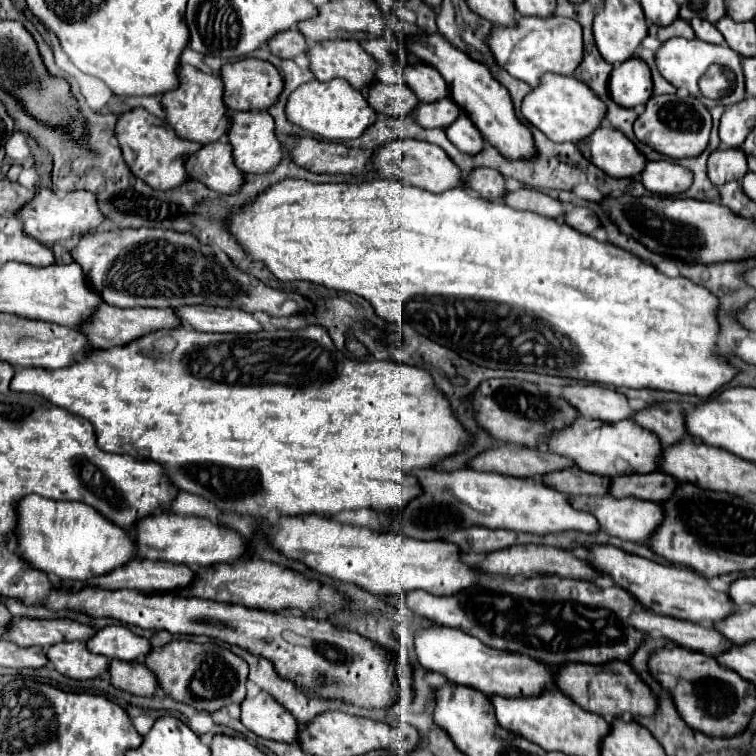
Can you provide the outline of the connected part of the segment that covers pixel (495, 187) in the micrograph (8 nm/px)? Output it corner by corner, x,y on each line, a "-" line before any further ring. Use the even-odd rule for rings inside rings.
474,168
474,170
470,170
464,176
464,186
470,188
470,190
476,190
486,200
502,198
506,194
502,174
492,170
492,168

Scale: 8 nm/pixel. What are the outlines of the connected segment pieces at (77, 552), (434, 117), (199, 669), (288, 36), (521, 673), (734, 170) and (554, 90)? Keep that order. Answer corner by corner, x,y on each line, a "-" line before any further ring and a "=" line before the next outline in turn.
28,494
18,500
16,514
14,542
18,554
32,564
32,568
60,580
84,582
130,562
134,556
134,544
128,534
84,502
60,502
=
446,96
436,102
420,102
414,108
414,114
422,128
446,128
450,122
454,122
454,118
458,118
460,106
456,106
456,102
=
172,640
162,648
152,648
144,658
144,666
154,672
158,688
164,694
196,710
216,712
232,702
240,704
246,696
248,664
218,642
196,644
190,640
=
282,30
268,42
268,48
280,58
296,58
298,54
304,54
308,46
298,30
=
456,628
418,630
414,634
414,652
422,668
438,672
454,684
472,686
486,696
532,696
540,694
540,690
546,690
548,682
552,682
552,666
536,662
524,654
508,654
506,650
488,648
478,638
=
718,148
708,156
708,178
716,186
730,180
742,180
746,172
748,164
740,148
=
544,74
536,88
532,88
522,100
522,116
544,132
552,142
578,142
598,128
604,118
604,102
584,86
584,82
572,76

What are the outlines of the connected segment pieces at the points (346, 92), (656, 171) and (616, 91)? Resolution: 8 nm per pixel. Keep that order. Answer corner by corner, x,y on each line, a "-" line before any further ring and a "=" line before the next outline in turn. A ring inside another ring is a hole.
310,80
298,86
286,100
286,118
288,122
300,126
302,130
316,134
326,140
348,140
358,138
376,118
376,112
364,102
364,96
354,90
344,80
318,82
=
660,160
660,162
646,162
642,170
642,184
646,190
654,194
680,194
692,184
692,172
686,170
684,166
=
628,58
626,62
614,66
608,88
612,100
624,108
646,104
652,96
650,68
640,58

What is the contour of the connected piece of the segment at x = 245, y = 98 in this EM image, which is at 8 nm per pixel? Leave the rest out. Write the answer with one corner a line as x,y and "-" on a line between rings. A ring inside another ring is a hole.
244,58
224,64
220,70
220,78
224,84
224,104
228,106
228,110
266,110
282,92
280,72
266,60

